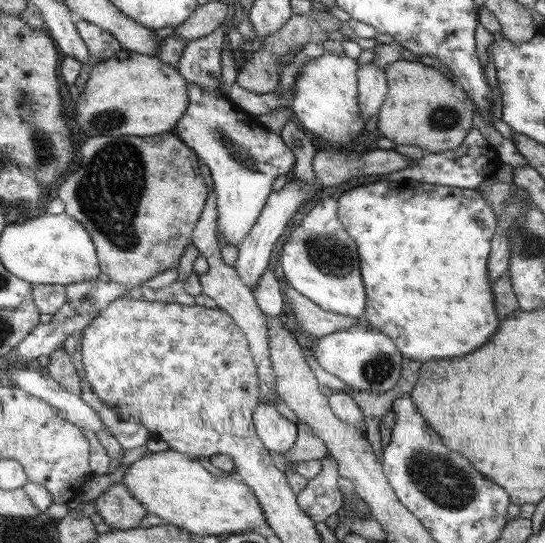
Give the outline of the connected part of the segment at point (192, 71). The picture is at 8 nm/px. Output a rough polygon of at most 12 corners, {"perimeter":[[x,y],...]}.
{"perimeter":[[227,30],[188,41],[177,66],[187,81],[220,89]]}

